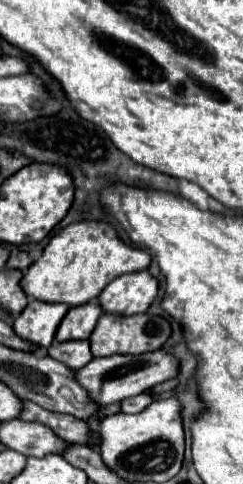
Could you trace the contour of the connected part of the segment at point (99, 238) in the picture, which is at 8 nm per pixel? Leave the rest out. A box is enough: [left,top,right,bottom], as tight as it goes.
[22,221,150,307]

